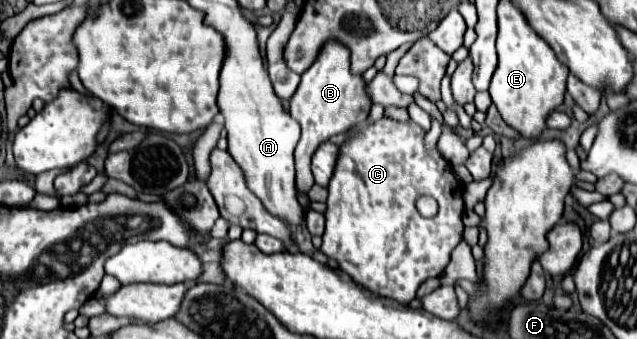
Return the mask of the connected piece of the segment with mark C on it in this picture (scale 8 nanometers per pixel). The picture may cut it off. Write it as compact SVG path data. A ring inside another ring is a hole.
M388 115L374 123L366 123L364 127L354 127L348 139L340 145L336 169L328 185L322 253L330 259L336 259L340 269L346 271L356 283L382 297L396 299L398 303L410 303L424 279L440 277L444 273L446 265L450 263L450 253L462 241L464 233L464 185L456 179L450 163L440 155L438 147L426 149L426 133L428 131L412 119L402 123ZM422 195L438 201L440 209L436 217L426 219L416 209L416 201Z

